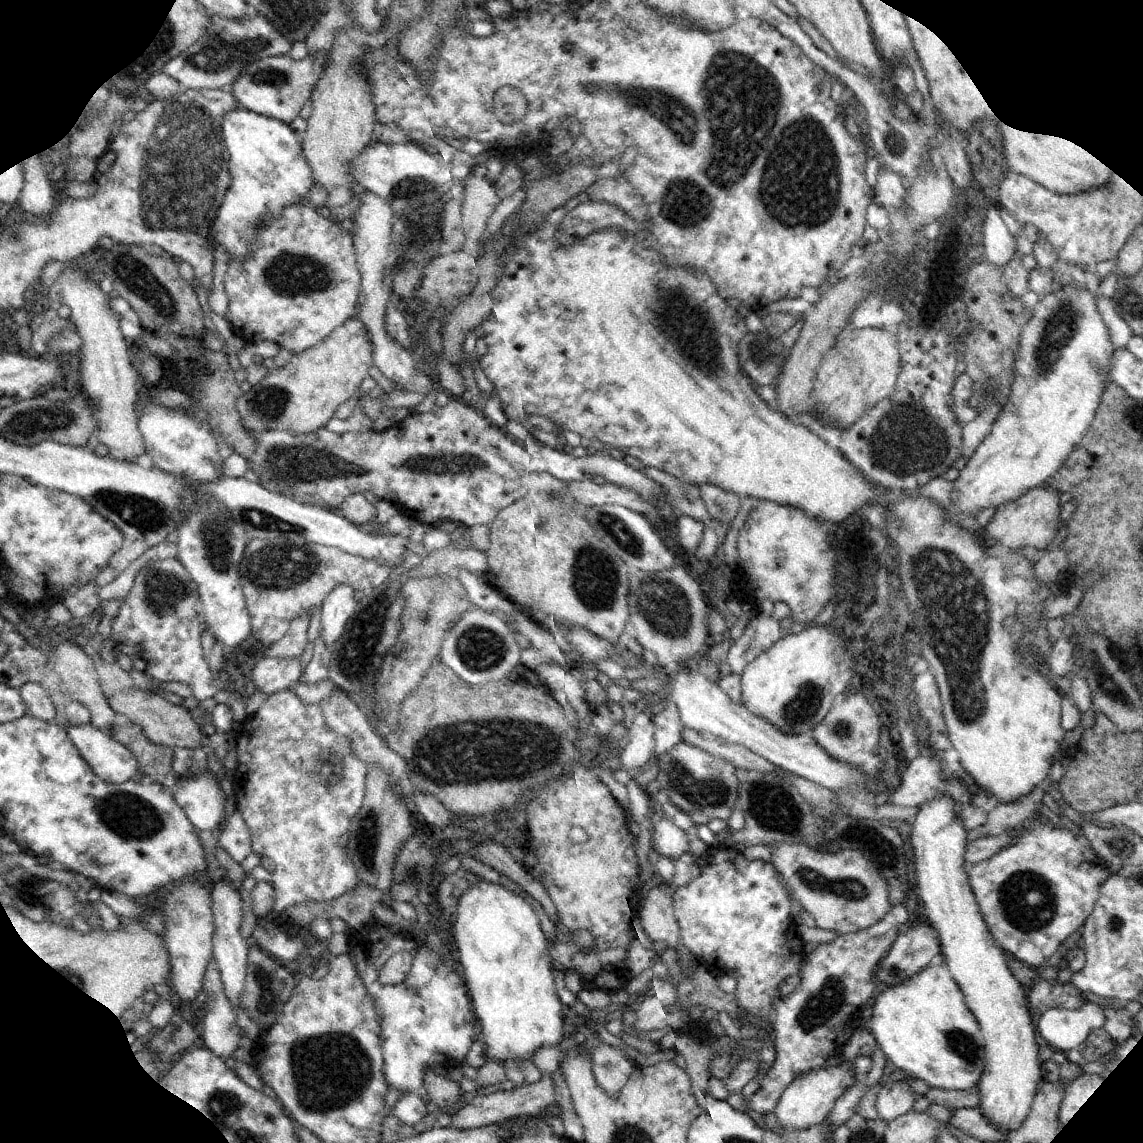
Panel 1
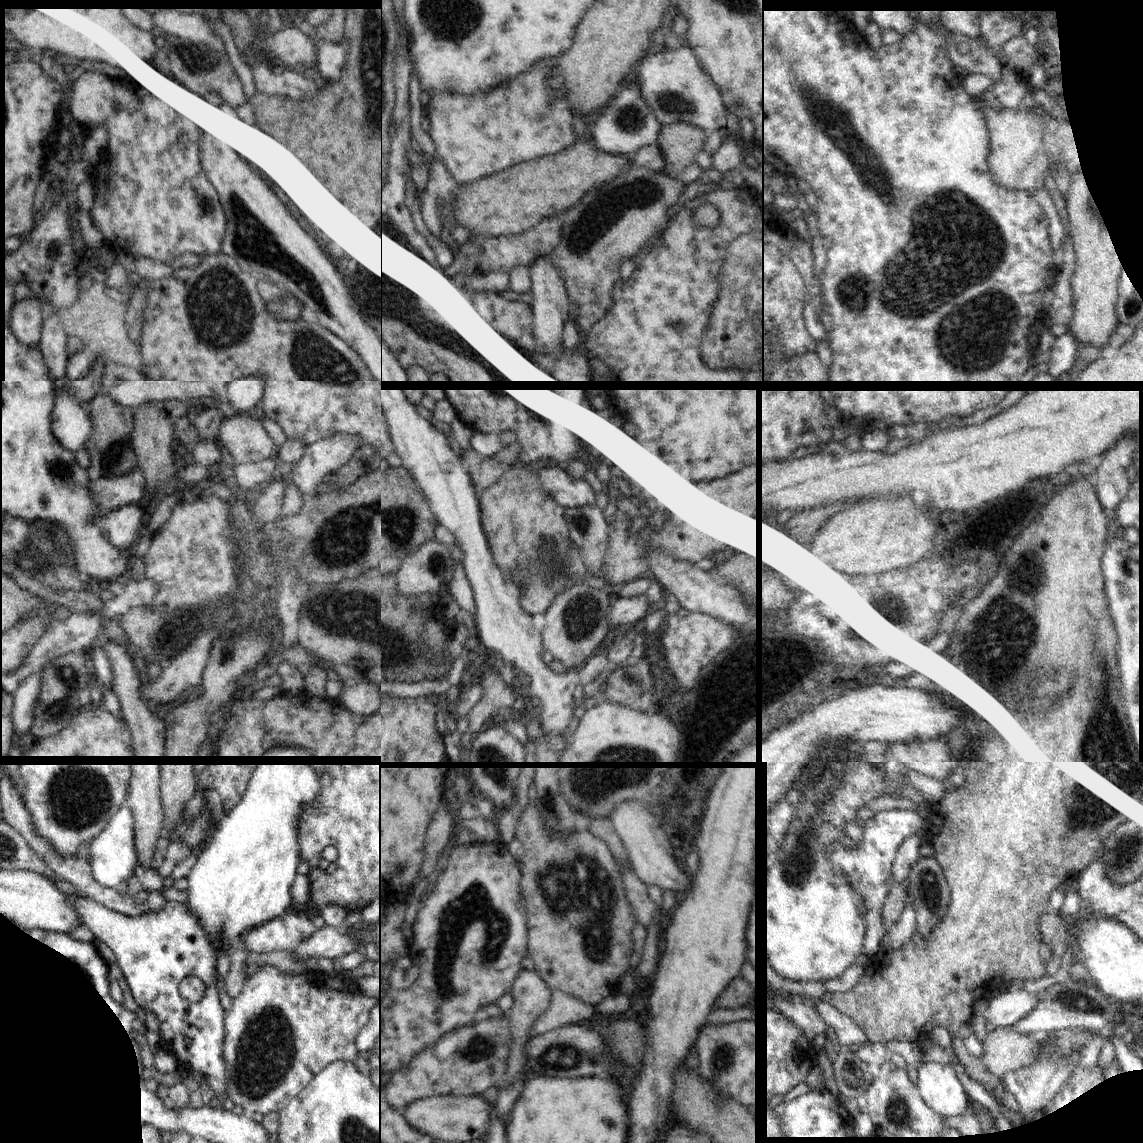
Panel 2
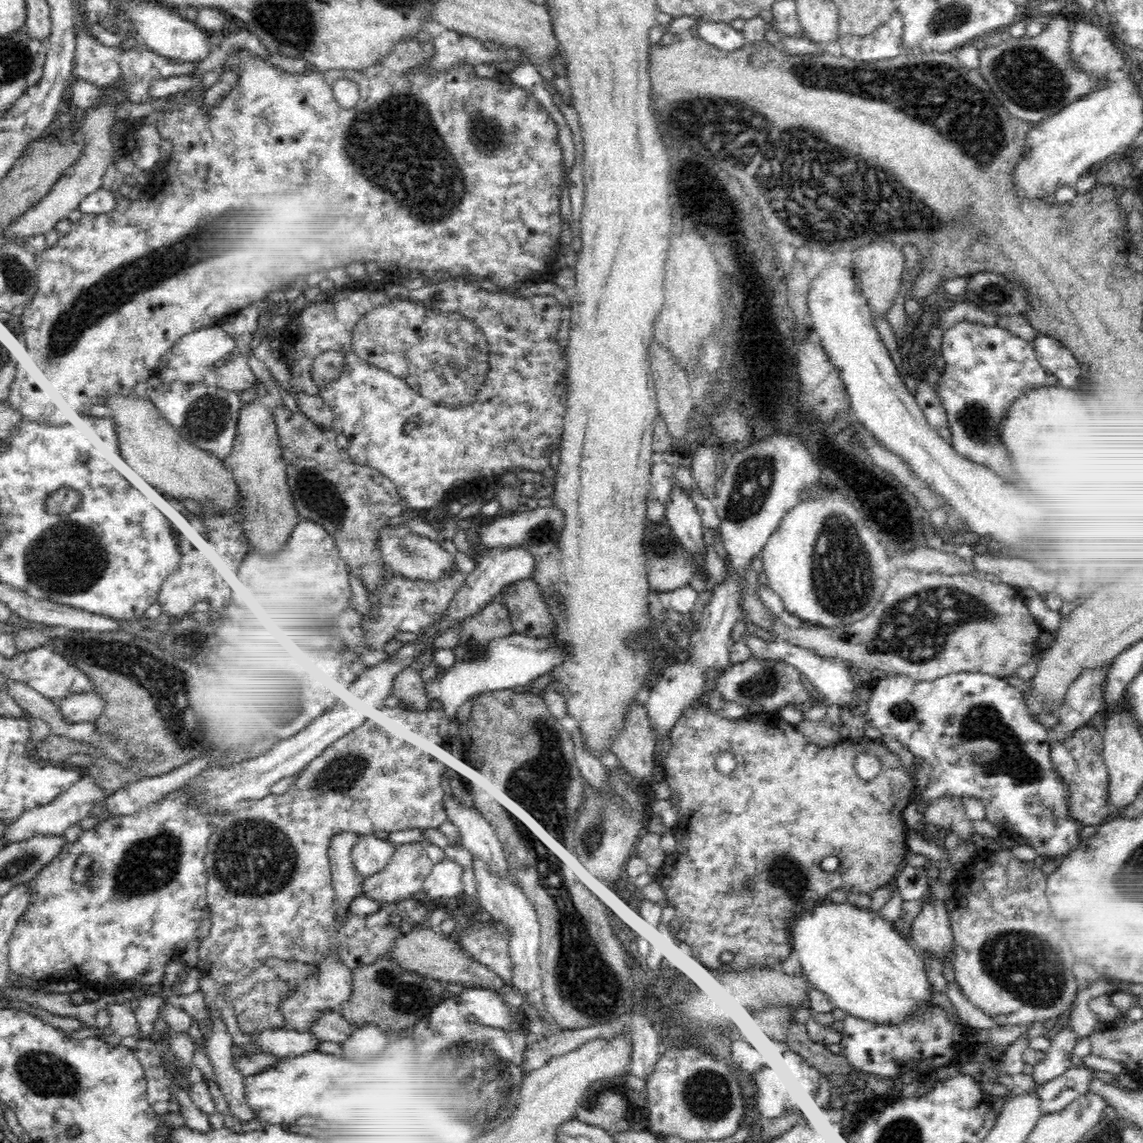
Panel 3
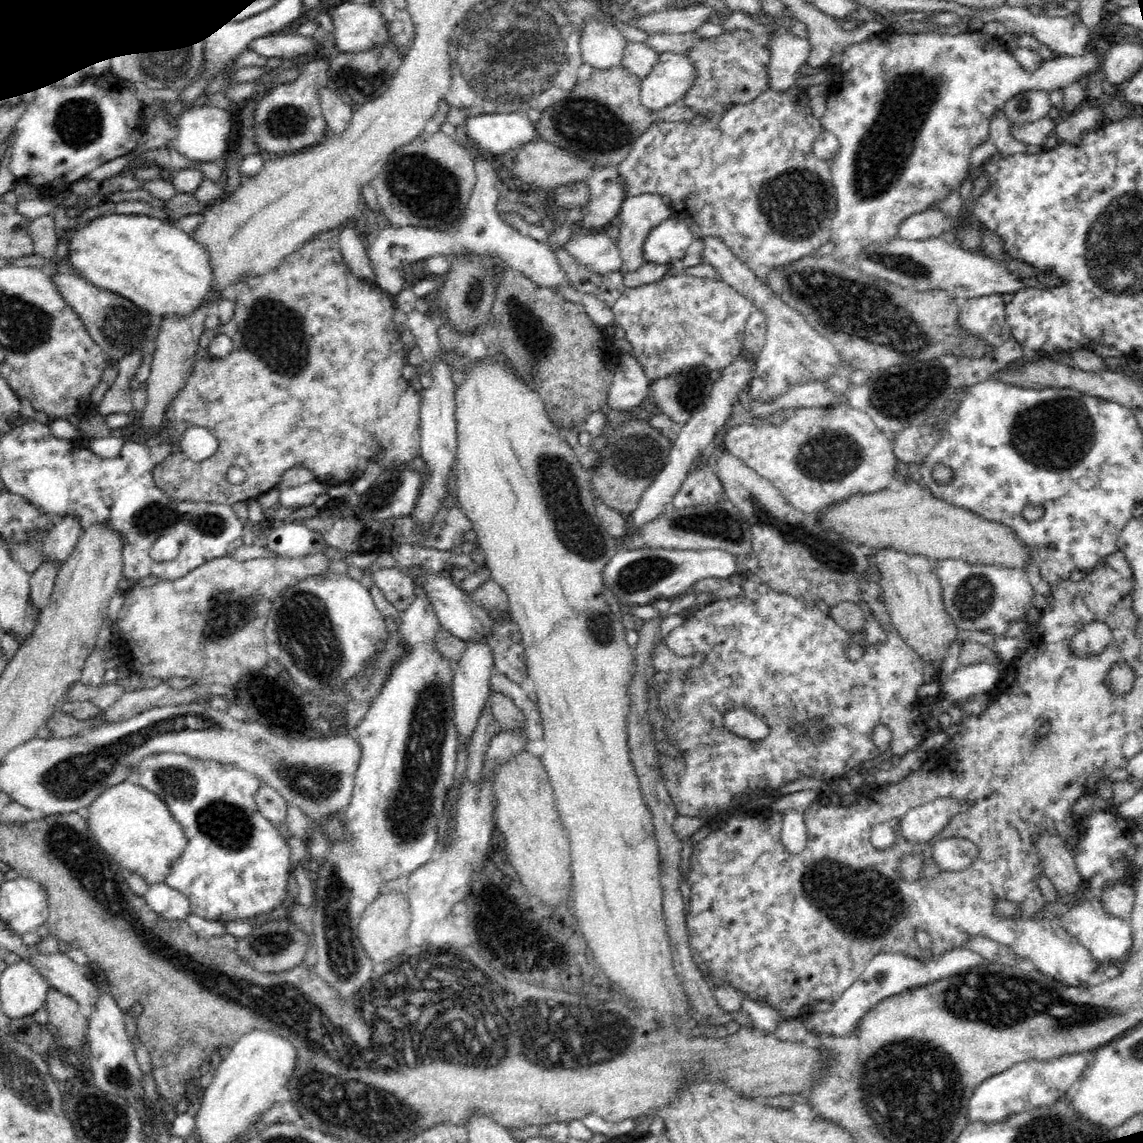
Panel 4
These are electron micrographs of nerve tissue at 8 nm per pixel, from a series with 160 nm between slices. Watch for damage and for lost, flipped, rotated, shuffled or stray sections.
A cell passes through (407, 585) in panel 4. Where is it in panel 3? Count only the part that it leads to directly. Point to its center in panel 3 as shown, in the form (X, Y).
(934, 625)

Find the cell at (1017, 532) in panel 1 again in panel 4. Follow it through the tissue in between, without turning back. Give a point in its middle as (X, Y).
(381, 933)

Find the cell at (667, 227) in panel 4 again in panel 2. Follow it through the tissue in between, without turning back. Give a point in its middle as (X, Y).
(245, 381)

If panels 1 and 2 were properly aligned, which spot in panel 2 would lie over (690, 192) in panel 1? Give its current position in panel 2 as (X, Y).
(869, 287)

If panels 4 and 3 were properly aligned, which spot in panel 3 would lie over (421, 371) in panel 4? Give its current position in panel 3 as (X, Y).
(658, 805)

